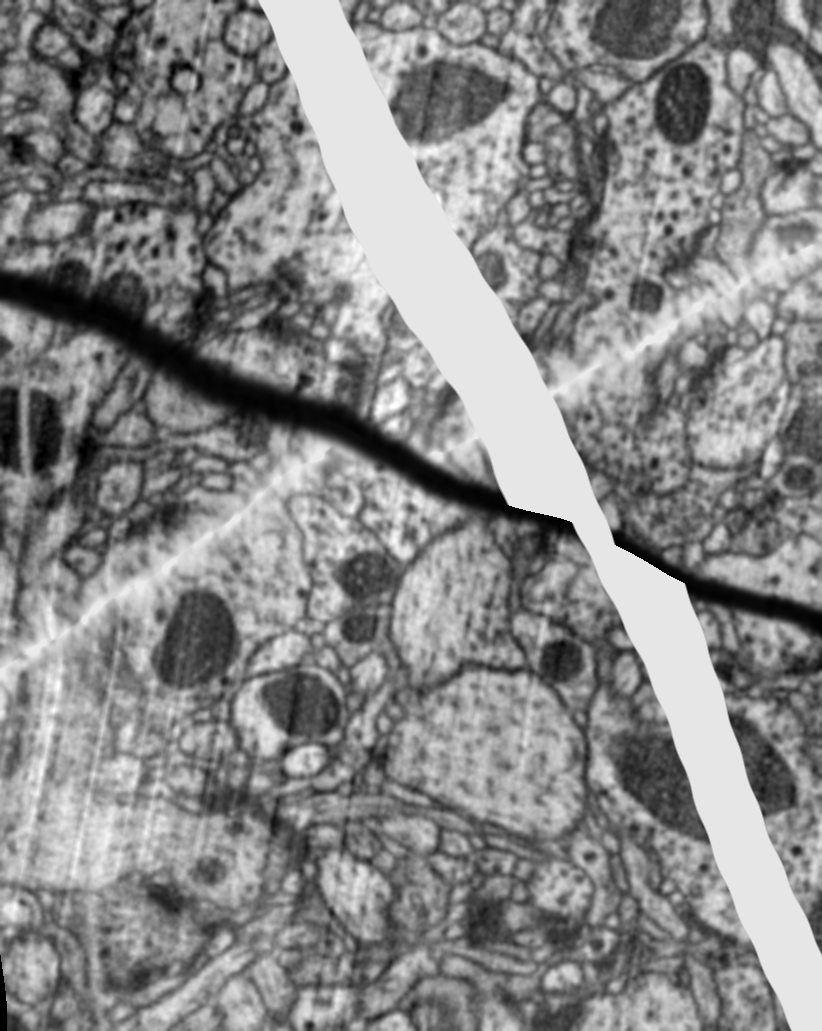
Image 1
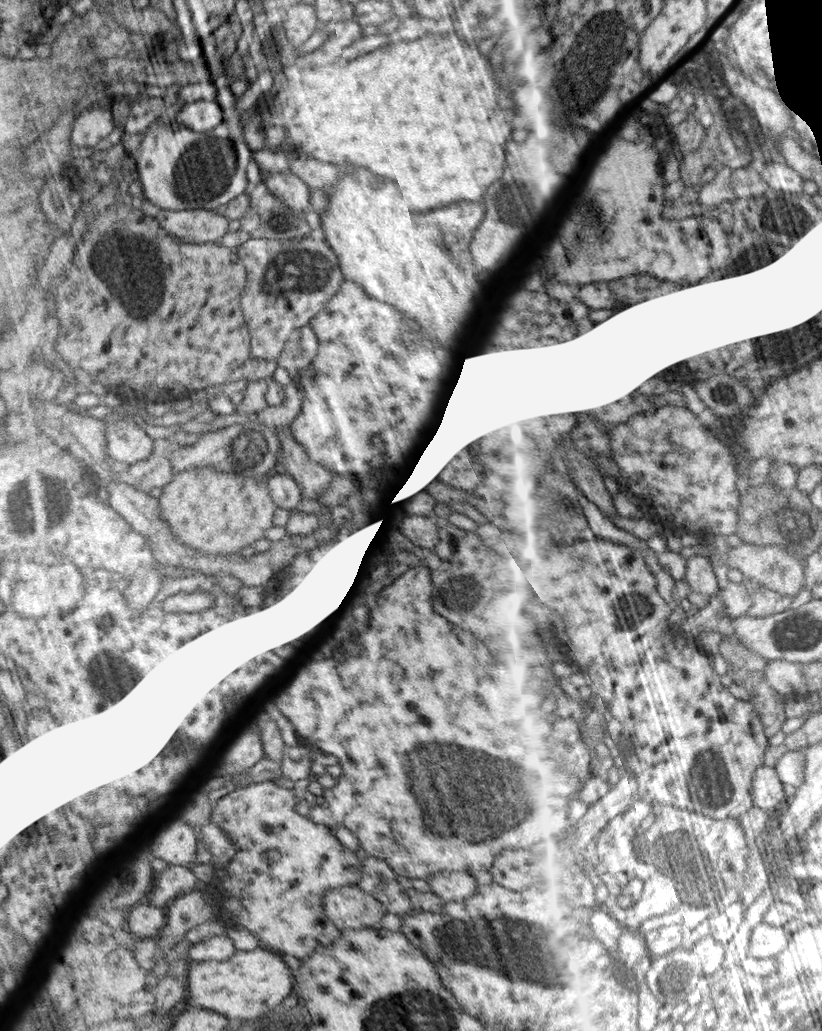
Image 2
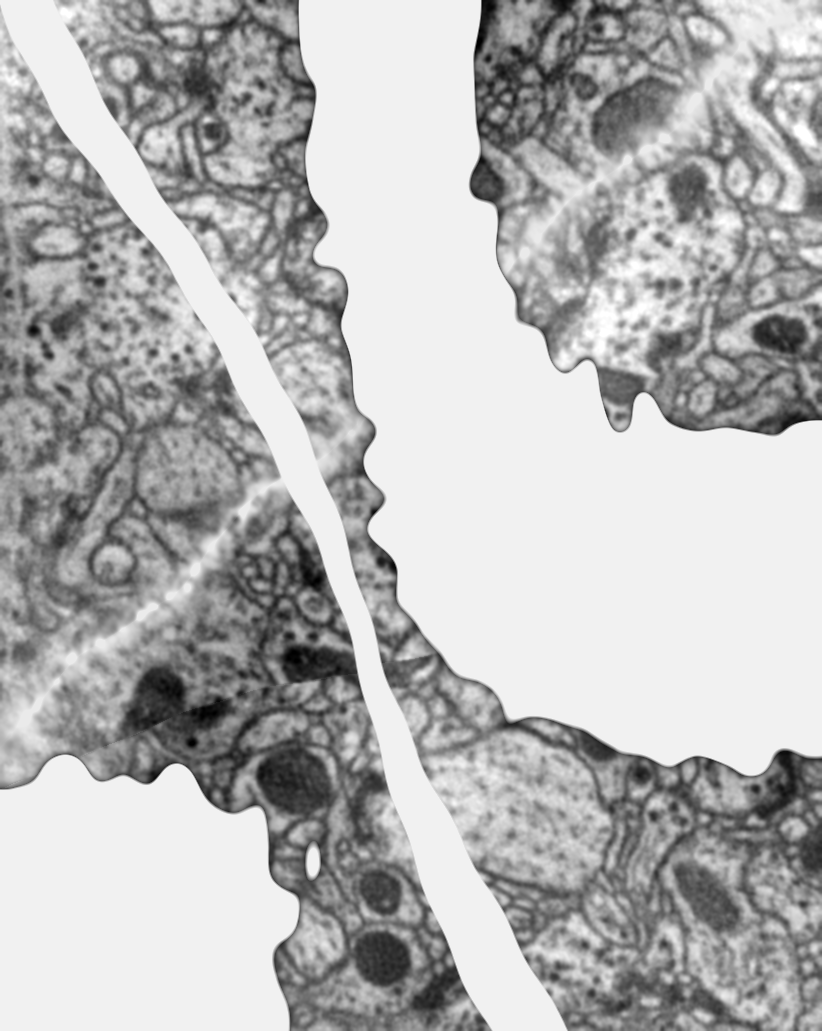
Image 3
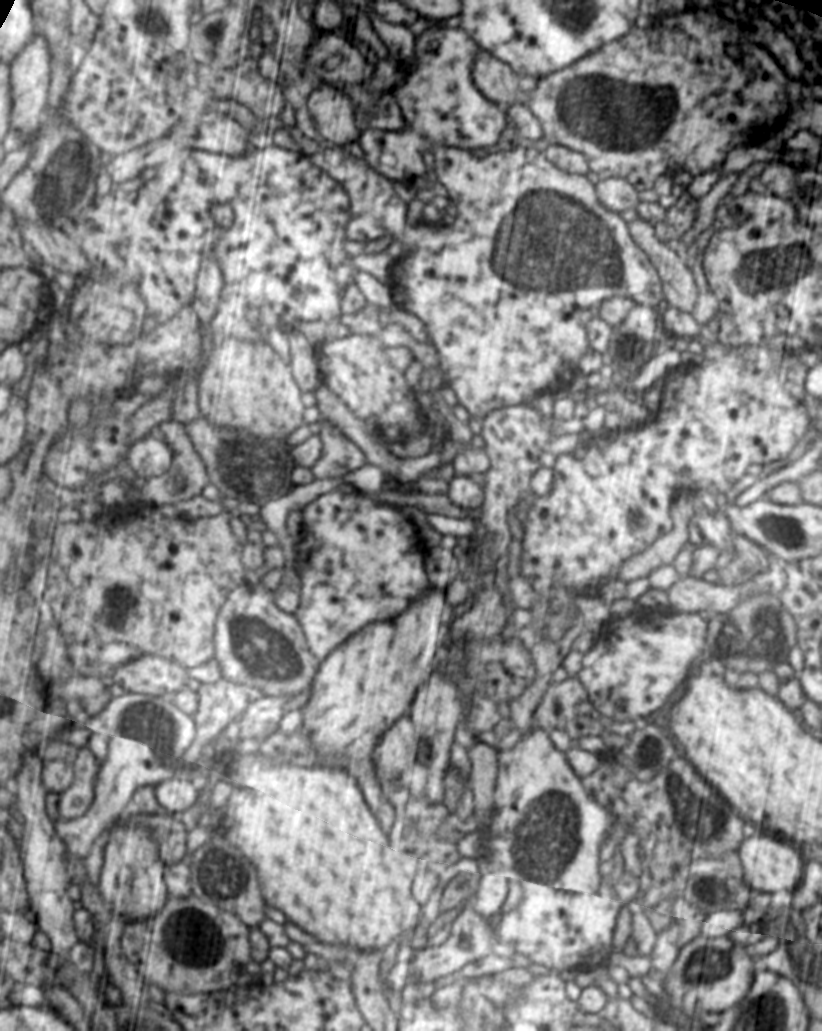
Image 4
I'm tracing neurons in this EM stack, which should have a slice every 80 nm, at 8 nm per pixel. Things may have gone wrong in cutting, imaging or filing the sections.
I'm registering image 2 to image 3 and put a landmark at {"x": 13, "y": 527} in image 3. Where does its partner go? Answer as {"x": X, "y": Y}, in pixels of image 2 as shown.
{"x": 34, "y": 488}

